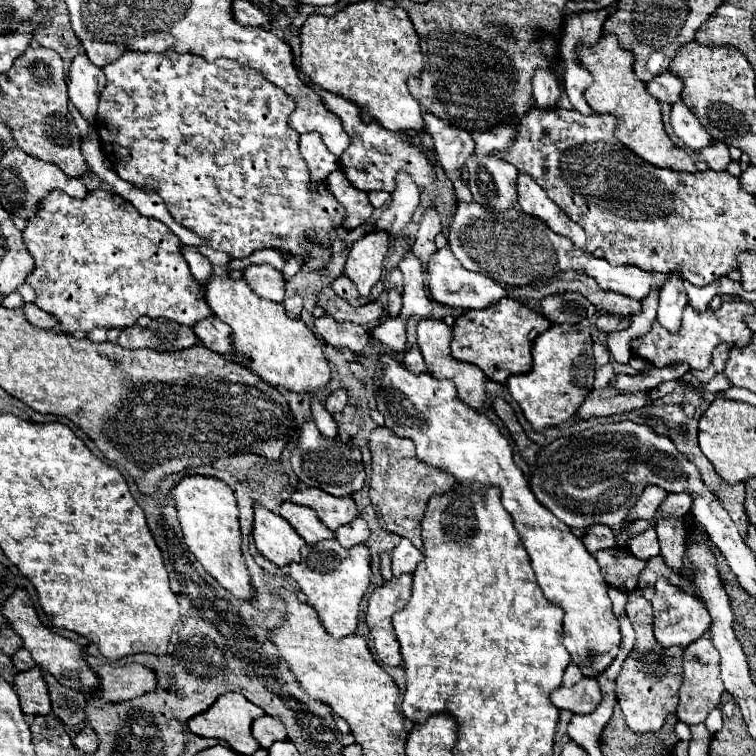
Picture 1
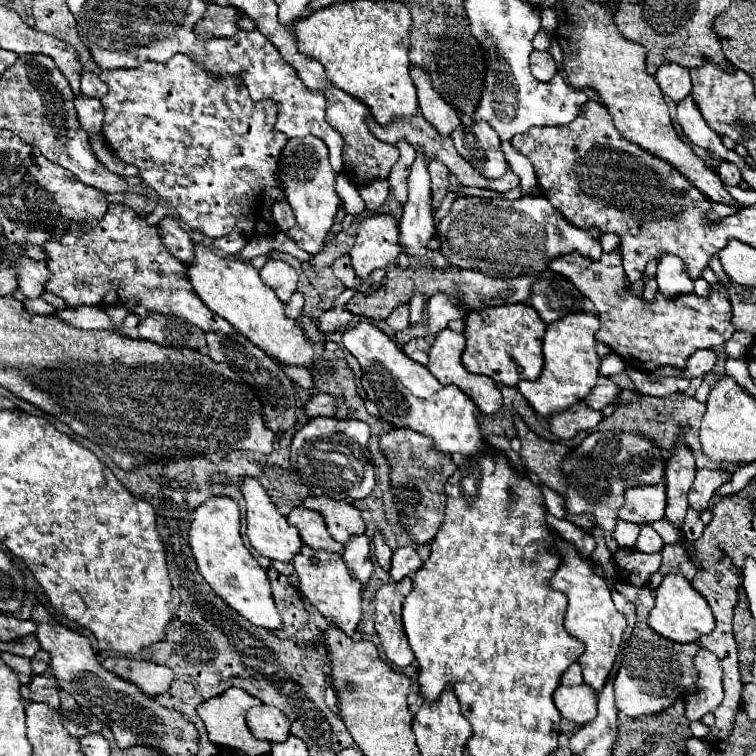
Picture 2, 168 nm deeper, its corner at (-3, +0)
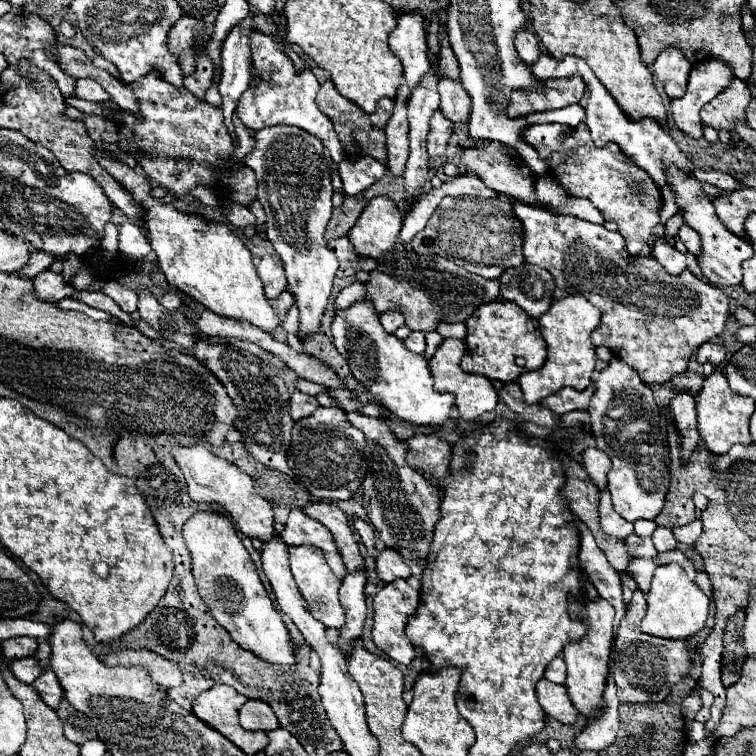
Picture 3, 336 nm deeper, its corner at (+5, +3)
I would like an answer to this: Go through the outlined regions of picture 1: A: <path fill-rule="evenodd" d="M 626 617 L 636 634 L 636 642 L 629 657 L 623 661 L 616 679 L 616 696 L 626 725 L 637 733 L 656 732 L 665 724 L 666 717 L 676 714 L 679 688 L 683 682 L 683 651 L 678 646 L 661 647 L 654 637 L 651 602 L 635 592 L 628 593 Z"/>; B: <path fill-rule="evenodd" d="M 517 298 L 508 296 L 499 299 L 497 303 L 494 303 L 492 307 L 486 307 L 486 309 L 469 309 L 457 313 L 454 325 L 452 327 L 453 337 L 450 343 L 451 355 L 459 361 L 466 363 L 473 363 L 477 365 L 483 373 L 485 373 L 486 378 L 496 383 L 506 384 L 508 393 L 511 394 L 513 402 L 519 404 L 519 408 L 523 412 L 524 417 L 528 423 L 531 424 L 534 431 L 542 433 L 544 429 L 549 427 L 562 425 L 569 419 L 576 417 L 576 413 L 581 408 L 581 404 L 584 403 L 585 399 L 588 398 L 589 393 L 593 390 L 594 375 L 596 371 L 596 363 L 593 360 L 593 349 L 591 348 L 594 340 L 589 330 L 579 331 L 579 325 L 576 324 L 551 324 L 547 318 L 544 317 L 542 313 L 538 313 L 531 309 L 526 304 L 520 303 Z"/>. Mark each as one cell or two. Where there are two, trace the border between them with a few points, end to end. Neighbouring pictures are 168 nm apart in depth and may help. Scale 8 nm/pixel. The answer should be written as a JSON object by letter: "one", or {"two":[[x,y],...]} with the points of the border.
{"A":"one","B":{"two":[[552,324],[533,340],[531,368],[527,372],[510,375],[505,380],[506,383]]}}

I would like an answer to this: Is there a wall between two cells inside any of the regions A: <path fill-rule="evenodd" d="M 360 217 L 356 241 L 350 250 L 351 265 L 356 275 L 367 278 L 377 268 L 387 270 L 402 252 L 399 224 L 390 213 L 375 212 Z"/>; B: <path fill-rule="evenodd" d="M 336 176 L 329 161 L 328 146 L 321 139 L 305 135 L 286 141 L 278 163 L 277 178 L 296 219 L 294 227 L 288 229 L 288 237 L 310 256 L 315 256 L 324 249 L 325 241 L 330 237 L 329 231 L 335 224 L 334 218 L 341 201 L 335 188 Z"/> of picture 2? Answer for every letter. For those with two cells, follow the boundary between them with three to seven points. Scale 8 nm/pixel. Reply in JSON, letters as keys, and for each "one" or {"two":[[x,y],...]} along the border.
{"A":"one","B":"one"}

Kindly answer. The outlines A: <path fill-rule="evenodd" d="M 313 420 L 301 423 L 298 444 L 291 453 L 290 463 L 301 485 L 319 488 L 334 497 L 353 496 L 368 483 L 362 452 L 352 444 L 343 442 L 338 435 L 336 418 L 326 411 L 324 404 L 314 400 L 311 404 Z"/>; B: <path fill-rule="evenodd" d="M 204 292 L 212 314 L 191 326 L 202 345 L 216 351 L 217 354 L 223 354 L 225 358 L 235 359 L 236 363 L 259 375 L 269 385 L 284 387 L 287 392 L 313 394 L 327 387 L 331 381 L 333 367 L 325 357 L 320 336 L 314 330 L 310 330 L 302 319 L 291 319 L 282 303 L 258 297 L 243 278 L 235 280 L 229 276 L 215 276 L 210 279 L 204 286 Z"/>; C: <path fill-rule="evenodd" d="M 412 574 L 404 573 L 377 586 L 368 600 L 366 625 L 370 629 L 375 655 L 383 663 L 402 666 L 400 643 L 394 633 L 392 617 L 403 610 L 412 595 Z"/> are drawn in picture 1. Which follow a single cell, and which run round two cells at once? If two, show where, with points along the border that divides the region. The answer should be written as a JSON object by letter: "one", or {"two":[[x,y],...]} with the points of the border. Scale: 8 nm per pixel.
{"A":{"two":[[313,419],[314,425],[324,436],[327,438],[339,437]]},"B":{"two":[[212,314],[216,315],[229,327],[231,331],[231,349],[234,358]]},"C":"one"}

